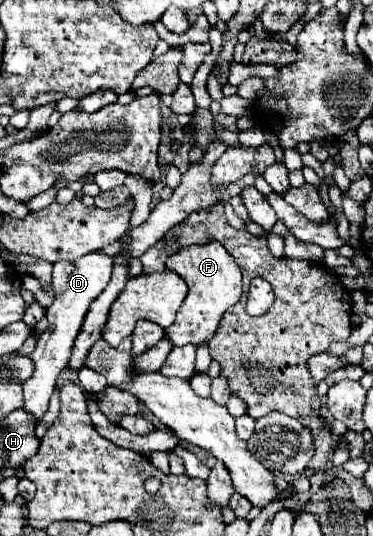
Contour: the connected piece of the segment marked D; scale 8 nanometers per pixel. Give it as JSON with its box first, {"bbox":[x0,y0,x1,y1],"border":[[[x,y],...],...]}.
{"bbox":[23,250,111,420],"border":[[[101,250],[91,252],[75,262],[55,262],[53,264],[53,290],[55,290],[55,300],[53,304],[47,308],[47,320],[49,326],[47,330],[41,334],[31,358],[35,362],[35,372],[33,376],[23,384],[23,392],[25,392],[25,410],[35,414],[35,418],[39,420],[49,406],[49,398],[53,388],[57,386],[57,374],[67,366],[69,358],[71,358],[71,350],[75,344],[75,338],[81,330],[83,318],[91,306],[91,302],[105,290],[109,278],[111,278],[111,256],[103,254]]]}

